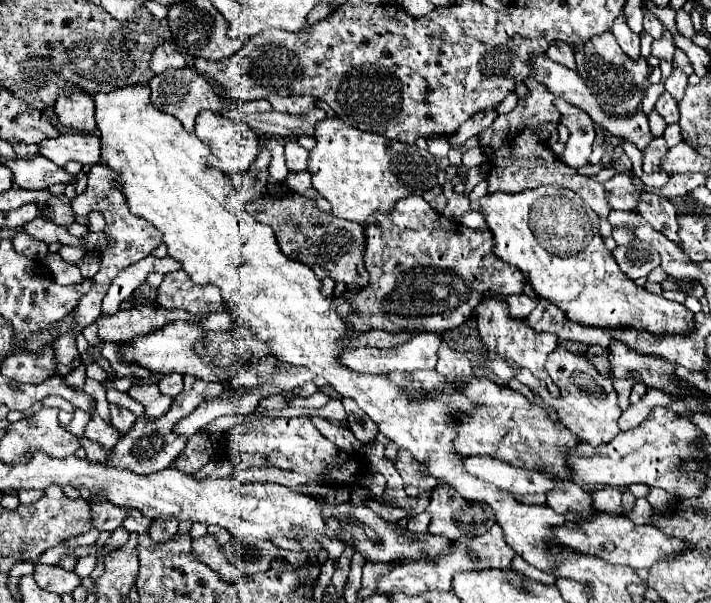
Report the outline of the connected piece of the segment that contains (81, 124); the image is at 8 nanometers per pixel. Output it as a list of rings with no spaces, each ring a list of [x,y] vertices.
[[[69,87],[69,95],[59,95],[55,103],[55,113],[59,123],[65,127],[73,127],[77,131],[93,131],[95,129],[95,103],[93,97],[79,89]]]

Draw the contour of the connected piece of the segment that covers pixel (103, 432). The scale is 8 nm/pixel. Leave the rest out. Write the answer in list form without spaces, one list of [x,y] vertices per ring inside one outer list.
[[[95,413],[93,419],[91,419],[91,421],[87,423],[87,427],[85,427],[85,437],[101,443],[105,449],[111,449],[111,447],[119,441],[121,435],[115,433],[115,429],[113,429],[109,423],[105,423],[105,421]]]

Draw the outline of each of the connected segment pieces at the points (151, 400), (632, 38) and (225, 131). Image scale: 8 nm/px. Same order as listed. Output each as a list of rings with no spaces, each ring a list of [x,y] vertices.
[[[155,383],[153,385],[135,385],[129,389],[129,395],[143,405],[145,415],[149,419],[161,417],[163,413],[167,413],[167,409],[171,405],[171,397],[159,393],[159,387]]]
[[[623,15],[619,17],[619,21],[615,21],[611,33],[615,35],[619,47],[623,49],[623,53],[625,53],[627,57],[631,57],[631,59],[639,59],[639,35],[631,33],[631,29],[627,27]]]
[[[199,113],[195,117],[195,135],[211,149],[211,155],[207,157],[207,167],[217,169],[225,175],[245,173],[251,167],[251,161],[255,161],[255,157],[259,155],[259,137],[247,125],[235,119],[227,119],[219,113]]]

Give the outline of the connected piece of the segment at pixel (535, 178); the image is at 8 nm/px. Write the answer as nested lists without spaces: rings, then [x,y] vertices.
[[[535,79],[525,81],[525,85],[529,87],[531,95],[525,99],[519,99],[517,107],[509,115],[505,115],[505,119],[509,123],[507,133],[495,133],[493,129],[487,129],[485,133],[481,133],[481,149],[489,159],[489,193],[497,193],[497,191],[519,193],[529,187],[557,183],[559,187],[567,187],[567,189],[579,193],[579,197],[585,203],[589,203],[589,207],[599,217],[607,217],[611,207],[605,201],[605,187],[595,179],[587,179],[587,177],[579,175],[577,169],[563,165],[549,151],[549,147],[543,141],[539,141],[539,137],[535,135],[535,125],[545,123],[545,121],[555,121],[555,123],[559,121],[559,111],[553,105],[553,99],[555,99],[553,93],[549,93],[547,87]]]

